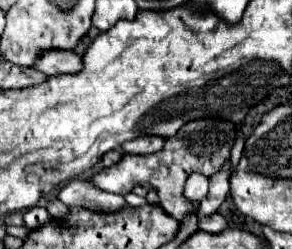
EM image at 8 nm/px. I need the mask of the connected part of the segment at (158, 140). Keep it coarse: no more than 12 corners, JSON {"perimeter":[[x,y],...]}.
{"perimeter":[[139,136],[121,148],[129,154],[161,150],[161,136]]}

